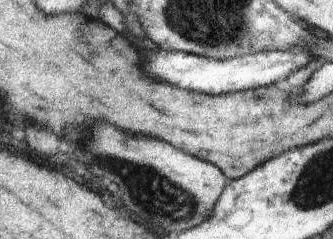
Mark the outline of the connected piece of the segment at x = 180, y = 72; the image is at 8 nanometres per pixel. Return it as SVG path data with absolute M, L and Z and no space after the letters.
M287 48L287 50L261 51L230 59L210 59L183 51L153 52L145 70L153 78L178 86L182 89L194 90L208 95L222 95L247 89L256 89L275 85L276 82L287 79L293 72L307 66L316 57L303 48Z

